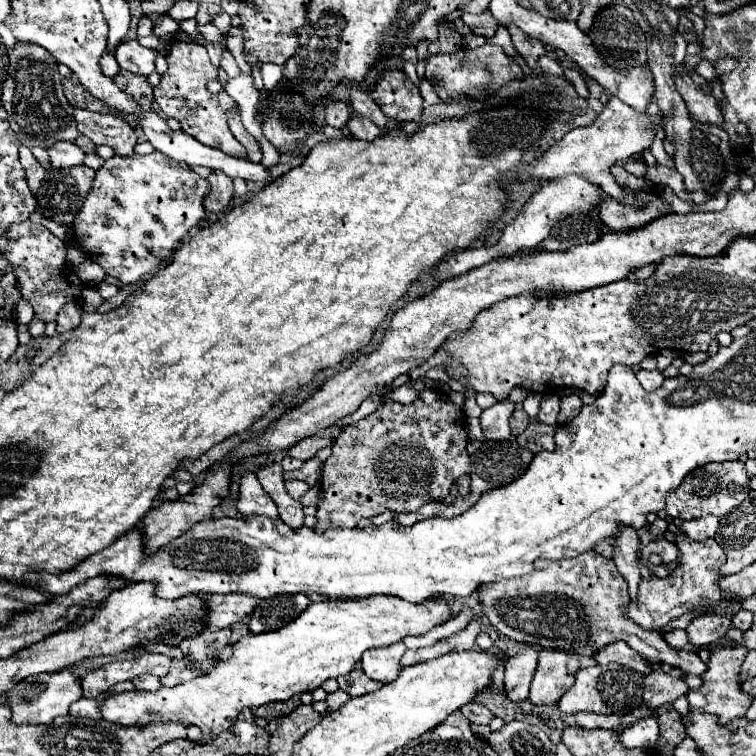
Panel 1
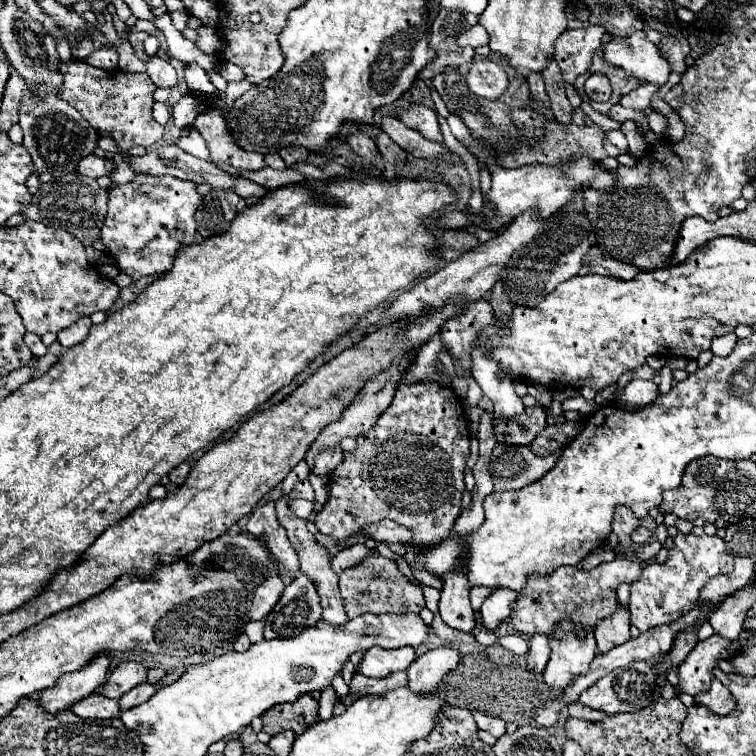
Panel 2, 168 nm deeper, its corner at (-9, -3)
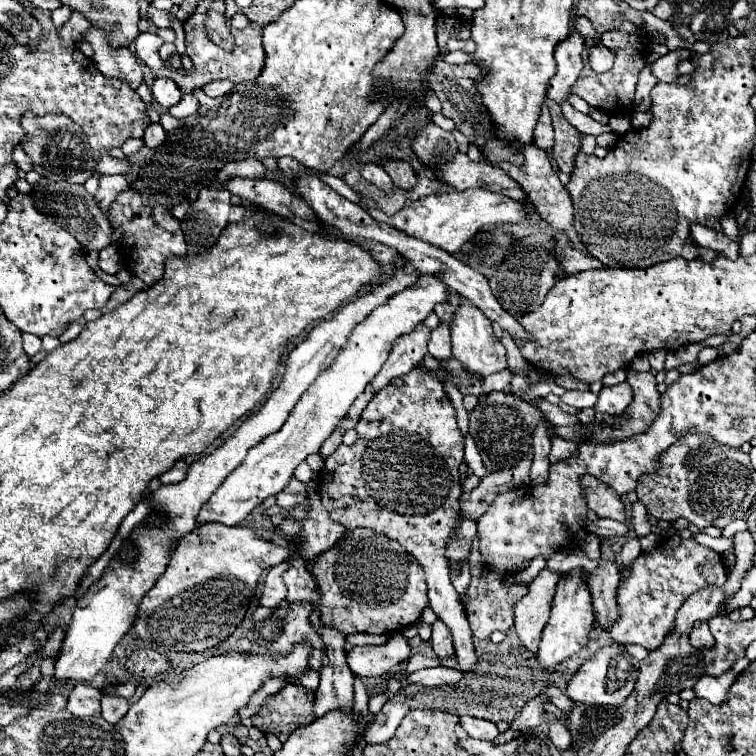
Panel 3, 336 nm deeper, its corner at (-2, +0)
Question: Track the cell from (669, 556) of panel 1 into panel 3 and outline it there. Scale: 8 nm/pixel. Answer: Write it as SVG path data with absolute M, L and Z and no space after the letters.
M628 538L624 544L622 544L622 550L620 550L620 560L624 566L630 566L636 558L640 556L640 540L638 538Z

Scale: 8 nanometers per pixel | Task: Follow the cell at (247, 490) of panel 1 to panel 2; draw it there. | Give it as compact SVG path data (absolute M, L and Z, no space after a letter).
M265 503L263 507L255 507L247 519L247 531L253 537L259 537L265 541L267 549L271 551L273 559L279 565L281 577L293 581L299 573L299 557L297 557L293 545L289 543L285 529L277 523L275 505Z

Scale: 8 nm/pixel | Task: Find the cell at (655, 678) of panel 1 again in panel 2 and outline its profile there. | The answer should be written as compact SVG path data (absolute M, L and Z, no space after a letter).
M743 629L739 639L729 641L725 637L719 637L717 633L705 641L699 641L697 647L689 653L687 661L679 667L679 679L681 679L681 693L689 693L695 697L695 693L703 693L711 687L713 669L721 659L735 657L739 651L747 647L749 637L753 631Z

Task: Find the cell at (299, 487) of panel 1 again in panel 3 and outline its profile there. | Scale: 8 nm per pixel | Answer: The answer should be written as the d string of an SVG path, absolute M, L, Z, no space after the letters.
M292 476L290 482L288 482L288 486L276 498L278 498L278 506L288 508L288 506L294 506L294 504L302 504L306 500L306 496L308 496L306 484L302 484L300 480L296 480Z

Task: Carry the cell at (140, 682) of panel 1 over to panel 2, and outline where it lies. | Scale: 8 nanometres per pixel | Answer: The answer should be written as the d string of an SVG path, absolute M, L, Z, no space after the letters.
M149 683L137 685L135 689L131 689L129 693L125 693L125 695L119 699L119 711L127 711L127 709L131 709L131 707L137 707L137 705L145 703L155 691L159 691L157 685L149 685Z

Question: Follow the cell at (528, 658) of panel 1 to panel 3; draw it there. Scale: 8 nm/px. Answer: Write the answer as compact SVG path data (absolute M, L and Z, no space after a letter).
M542 570L528 586L528 594L514 606L514 628L522 644L536 654L542 630L550 616L550 604L562 574Z

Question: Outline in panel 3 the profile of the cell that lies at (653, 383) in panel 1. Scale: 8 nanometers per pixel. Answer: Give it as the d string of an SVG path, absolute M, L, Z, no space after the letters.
M622 382L618 386L610 386L610 388L602 388L602 392L598 394L598 402L594 404L596 412L606 412L606 414L620 414L624 412L630 404L632 404L632 386L628 386L628 382Z

